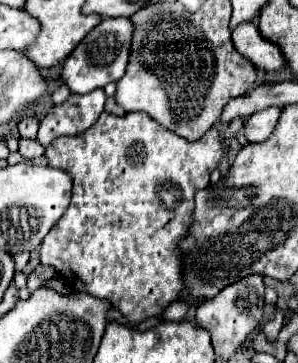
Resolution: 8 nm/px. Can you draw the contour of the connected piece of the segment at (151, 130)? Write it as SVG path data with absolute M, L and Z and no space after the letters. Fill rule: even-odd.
M103 112L99 116L97 124L93 124L93 128L89 128L89 132L83 132L81 136L61 136L61 140L53 140L53 144L49 144L49 148L45 150L45 158L47 158L47 166L65 170L71 176L73 198L71 198L71 204L69 204L65 216L61 216L61 220L53 226L53 232L49 232L49 236L45 236L45 244L41 244L41 264L53 266L77 292L87 292L91 296L109 300L113 304L113 308L117 308L123 314L123 318L129 322L129 326L139 326L141 322L145 322L149 318L159 318L171 302L179 300L179 296L183 292L183 262L181 262L183 256L181 256L179 244L181 244L181 240L185 240L189 236L189 230L193 224L195 192L205 190L209 186L211 172L225 158L225 150L223 150L217 128L209 128L209 132L205 132L205 136L201 136L195 142L189 142L189 140L161 128L145 112L127 112L125 116L115 116L115 114Z

